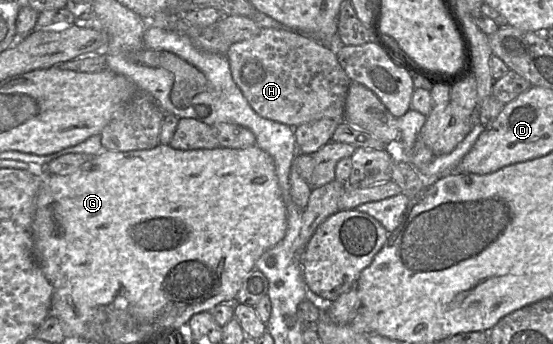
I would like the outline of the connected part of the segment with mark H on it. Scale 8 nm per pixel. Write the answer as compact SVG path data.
M262 28L257 36L231 44L226 55L233 80L260 116L292 128L322 118L344 120L351 80L335 51L315 37L290 29Z

